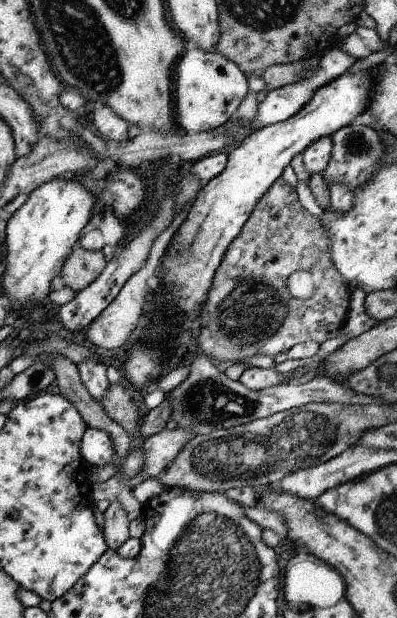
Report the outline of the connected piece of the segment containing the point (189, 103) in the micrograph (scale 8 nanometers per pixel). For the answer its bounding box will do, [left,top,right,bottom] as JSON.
[174,50,249,133]

